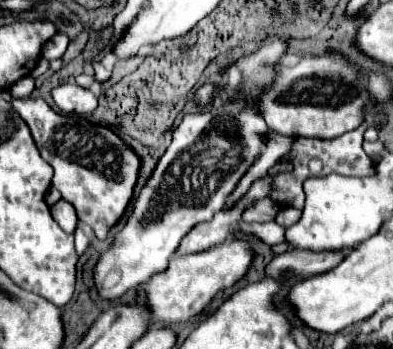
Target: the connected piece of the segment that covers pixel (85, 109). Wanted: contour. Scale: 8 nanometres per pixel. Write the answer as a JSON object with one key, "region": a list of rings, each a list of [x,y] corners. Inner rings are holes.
{"region":[[[66,82],[52,90],[56,106],[64,114],[90,114],[98,106],[98,98],[92,90],[80,88],[74,82]]]}

